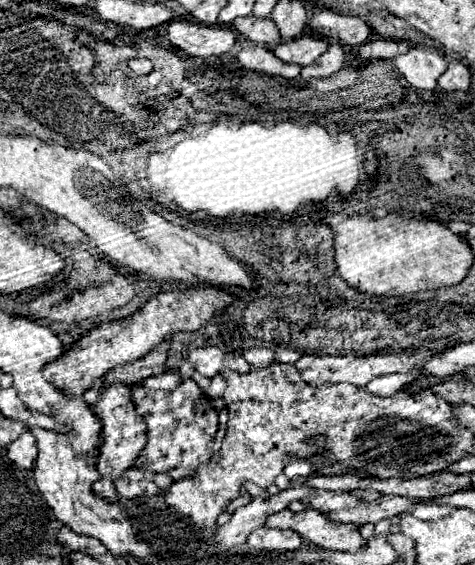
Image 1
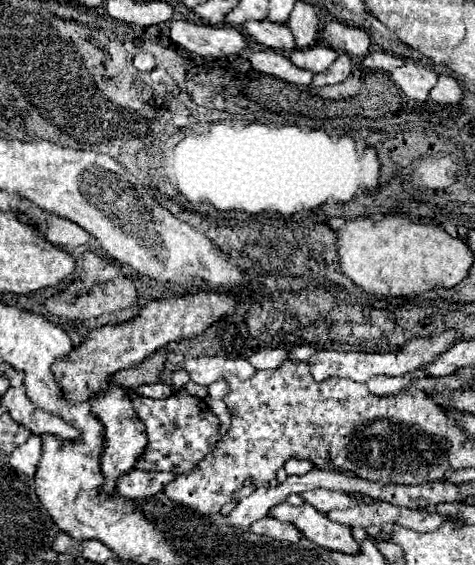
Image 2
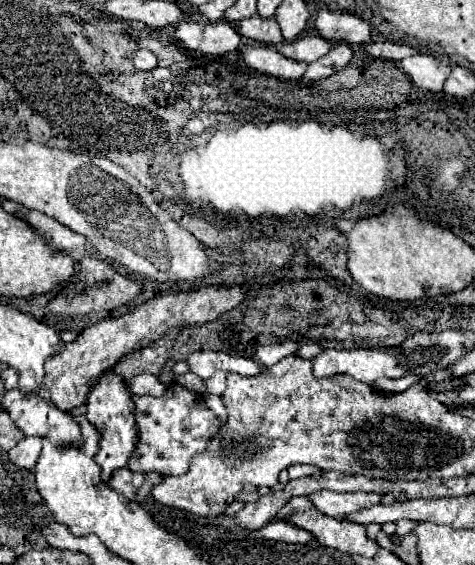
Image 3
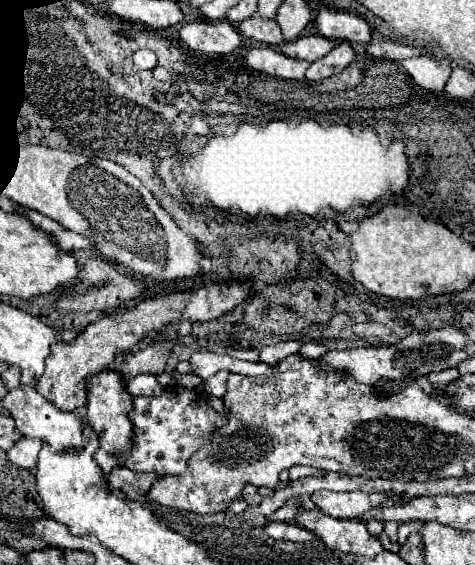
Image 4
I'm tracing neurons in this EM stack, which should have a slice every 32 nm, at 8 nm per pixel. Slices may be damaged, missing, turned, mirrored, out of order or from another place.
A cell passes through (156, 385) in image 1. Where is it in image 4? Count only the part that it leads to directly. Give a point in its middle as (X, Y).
(142, 385)

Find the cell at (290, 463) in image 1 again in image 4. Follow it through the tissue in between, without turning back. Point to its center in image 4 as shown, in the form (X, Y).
(297, 472)

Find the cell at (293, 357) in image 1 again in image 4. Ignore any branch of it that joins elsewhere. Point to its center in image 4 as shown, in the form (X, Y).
(312, 351)

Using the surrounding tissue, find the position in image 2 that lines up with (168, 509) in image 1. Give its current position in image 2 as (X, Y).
(174, 502)

